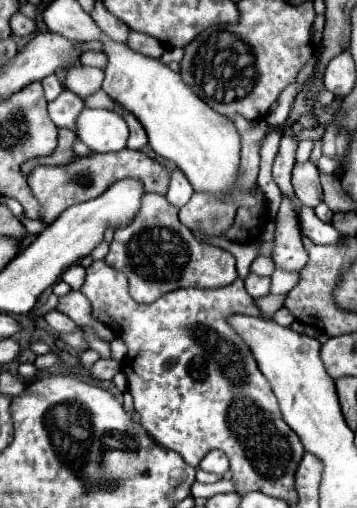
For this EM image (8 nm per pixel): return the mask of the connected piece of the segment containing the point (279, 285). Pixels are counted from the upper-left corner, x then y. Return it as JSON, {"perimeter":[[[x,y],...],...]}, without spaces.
{"perimeter":[[[275,267],[273,275],[271,275],[270,294],[287,294],[295,287],[295,283],[299,283],[299,271],[285,271],[281,267]]]}

